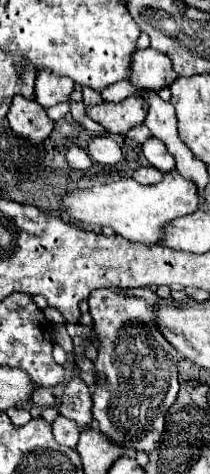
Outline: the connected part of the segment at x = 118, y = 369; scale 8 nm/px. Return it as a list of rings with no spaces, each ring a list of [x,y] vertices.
[[[100,288],[90,294],[88,304],[100,342],[98,358],[94,360],[94,364],[96,364],[96,374],[102,378],[100,382],[96,382],[96,388],[92,390],[92,402],[94,402],[92,414],[98,422],[98,428],[110,440],[124,446],[128,454],[134,454],[138,450],[150,454],[158,444],[158,440],[162,438],[164,416],[178,394],[178,372],[176,372],[178,352],[164,340],[164,336],[156,328],[152,306],[146,300],[122,296],[112,288]]]

